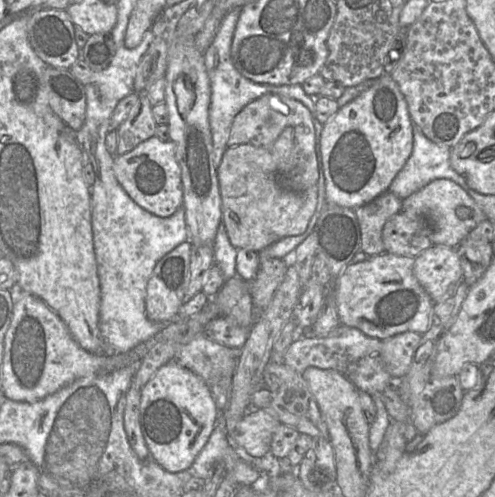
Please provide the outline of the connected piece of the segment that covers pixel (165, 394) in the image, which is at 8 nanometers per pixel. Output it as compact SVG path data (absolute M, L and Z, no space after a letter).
M170 361L161 366L141 390L140 423L153 460L172 473L189 469L219 419L216 402L202 378Z

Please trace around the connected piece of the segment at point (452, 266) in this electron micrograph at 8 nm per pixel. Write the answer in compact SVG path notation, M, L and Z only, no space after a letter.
M433 245L414 258L413 273L434 303L462 281L457 247Z

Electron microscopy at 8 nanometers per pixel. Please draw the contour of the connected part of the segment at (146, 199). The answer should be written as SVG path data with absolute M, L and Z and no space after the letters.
M153 136L130 152L114 155L113 169L120 185L141 208L159 217L170 217L183 206L181 168L175 157L175 144Z

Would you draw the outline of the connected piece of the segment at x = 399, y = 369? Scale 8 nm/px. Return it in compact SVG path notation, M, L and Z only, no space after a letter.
M406 331L382 340L384 365L393 380L399 381L408 373L421 339L421 334Z

